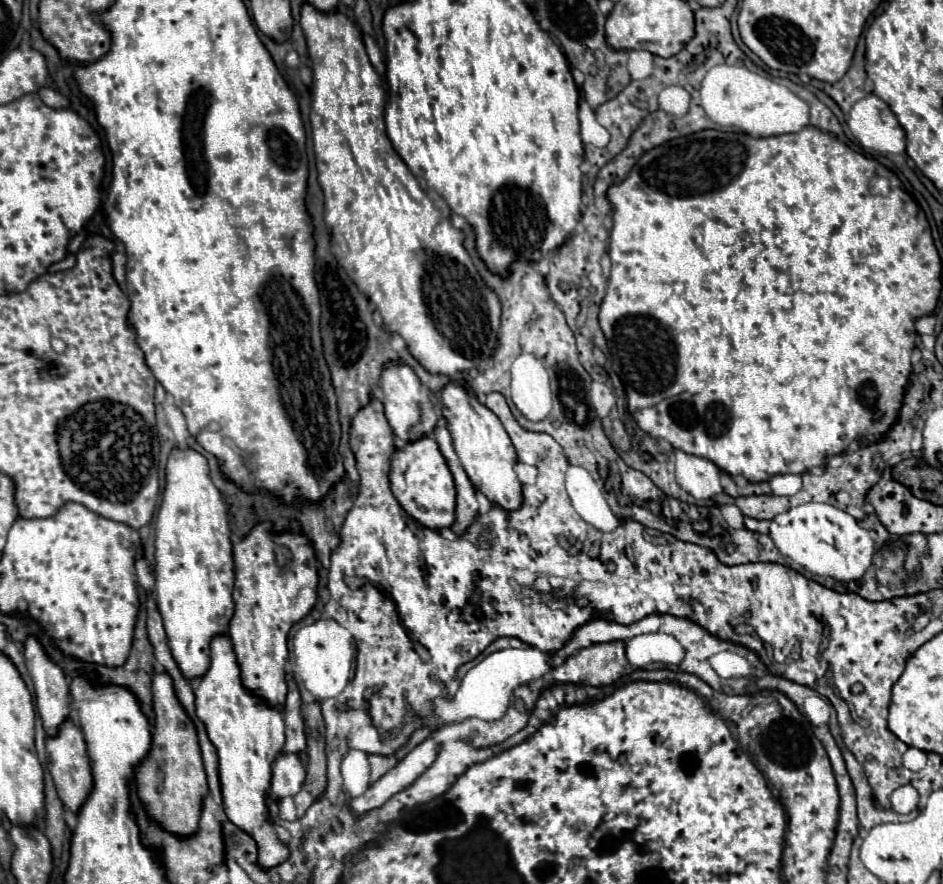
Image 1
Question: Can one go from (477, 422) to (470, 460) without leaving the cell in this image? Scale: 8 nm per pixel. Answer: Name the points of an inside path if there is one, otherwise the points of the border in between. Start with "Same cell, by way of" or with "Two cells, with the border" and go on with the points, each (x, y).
Same cell, by way of (472, 447), (466, 457)

